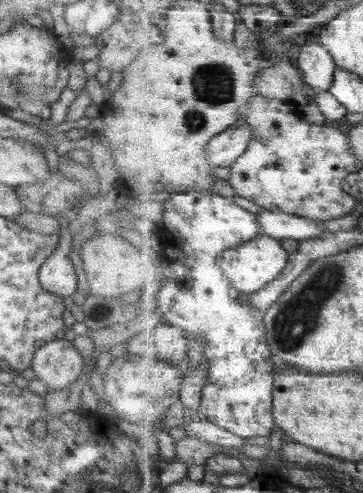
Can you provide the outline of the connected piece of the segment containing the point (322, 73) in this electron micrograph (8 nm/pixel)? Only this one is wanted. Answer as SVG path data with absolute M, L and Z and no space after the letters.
M311 37L301 45L301 49L296 65L302 71L313 95L331 91L339 66L329 48L321 43L319 37Z

